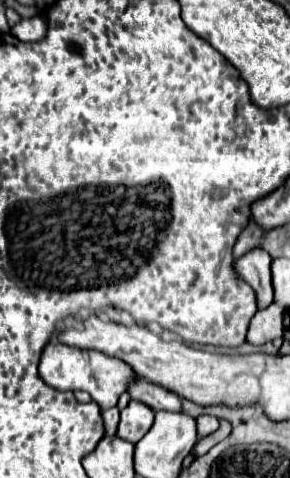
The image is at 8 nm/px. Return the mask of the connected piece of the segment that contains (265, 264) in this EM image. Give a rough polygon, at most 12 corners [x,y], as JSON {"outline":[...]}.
{"outline":[[249,252],[235,260],[237,274],[257,294],[259,310],[271,306],[271,258]]}

